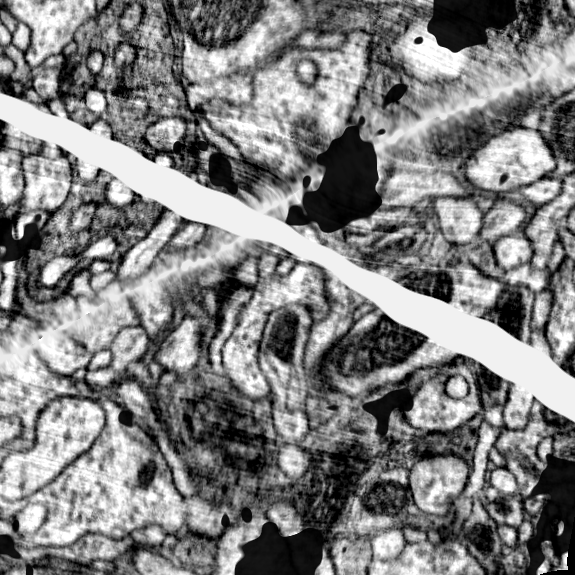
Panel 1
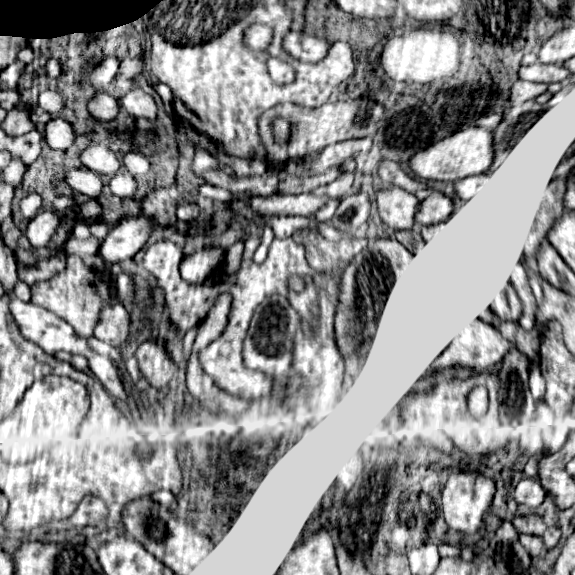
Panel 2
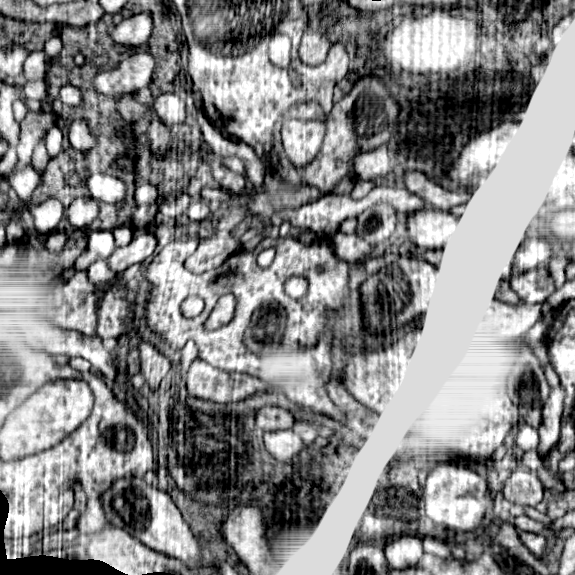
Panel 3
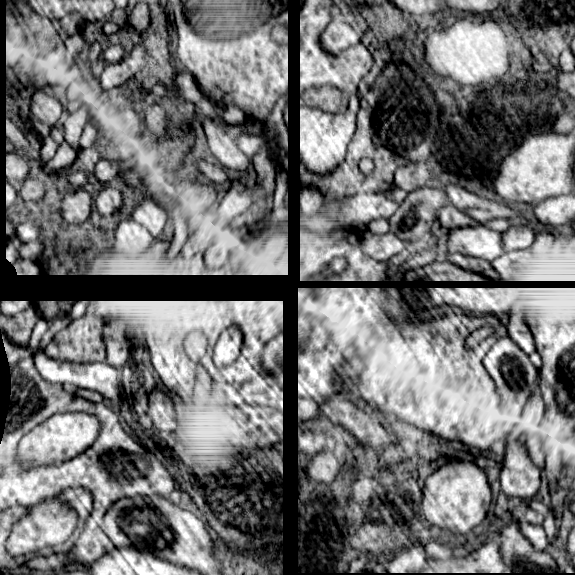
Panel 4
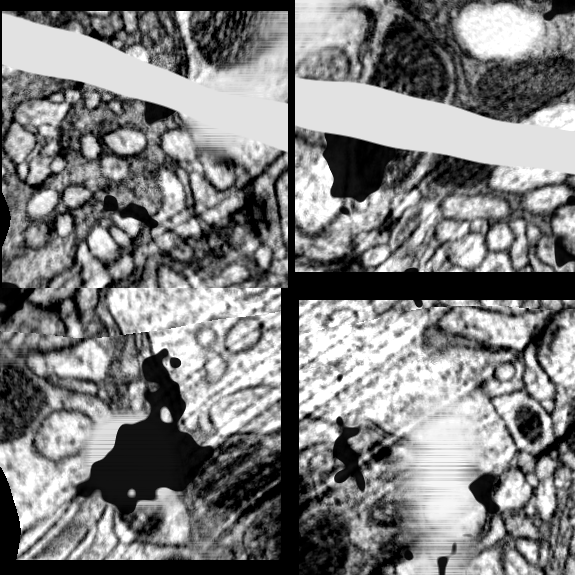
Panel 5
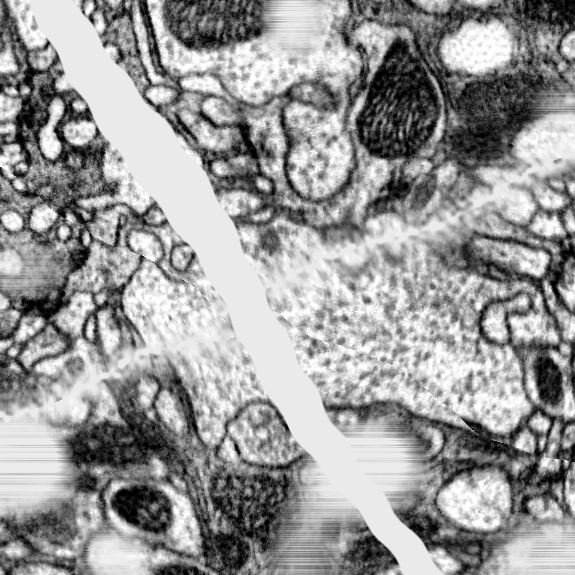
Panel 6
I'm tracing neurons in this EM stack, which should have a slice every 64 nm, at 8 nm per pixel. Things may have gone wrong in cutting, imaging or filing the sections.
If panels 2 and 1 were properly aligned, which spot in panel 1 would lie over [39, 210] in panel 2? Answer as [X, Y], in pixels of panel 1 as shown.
[55, 253]

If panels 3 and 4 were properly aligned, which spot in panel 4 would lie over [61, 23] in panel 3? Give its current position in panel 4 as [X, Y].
[79, 19]

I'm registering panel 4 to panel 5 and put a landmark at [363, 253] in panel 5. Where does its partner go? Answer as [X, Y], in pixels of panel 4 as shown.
[368, 220]

